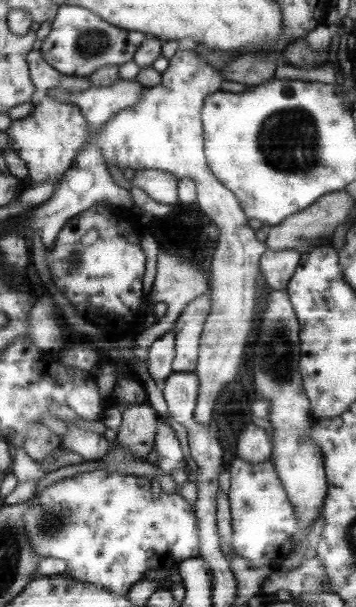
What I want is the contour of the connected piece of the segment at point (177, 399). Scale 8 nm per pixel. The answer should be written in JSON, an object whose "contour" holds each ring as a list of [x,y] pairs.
{"contour":[[[171,373],[165,380],[165,388],[162,390],[169,416],[185,427],[189,427],[194,421],[199,379],[193,373]]]}

